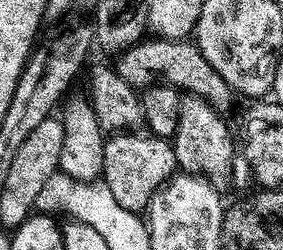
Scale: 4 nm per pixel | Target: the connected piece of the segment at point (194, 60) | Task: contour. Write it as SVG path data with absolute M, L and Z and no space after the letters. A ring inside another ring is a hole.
M153 38L126 48L115 67L135 86L148 86L158 82L173 85L178 90L200 92L206 99L213 100L219 110L226 110L233 104L234 89L209 65L201 54L201 49L189 38Z

